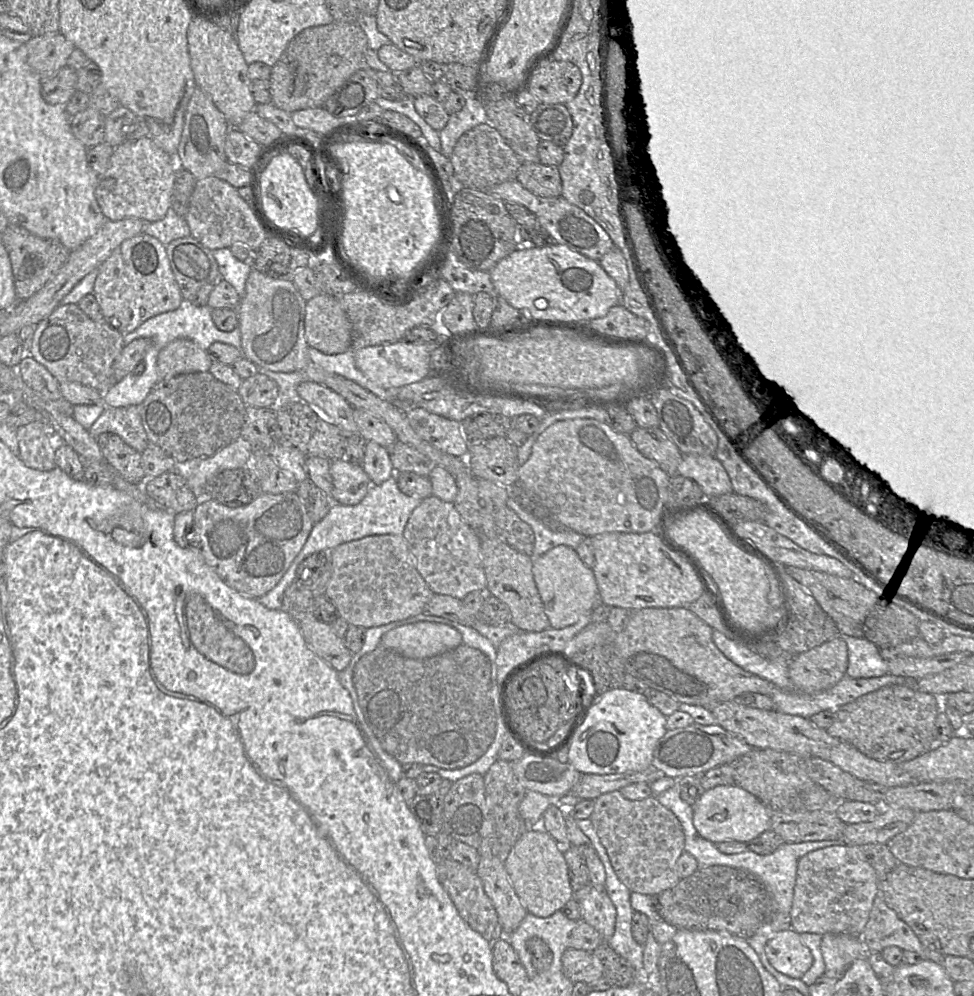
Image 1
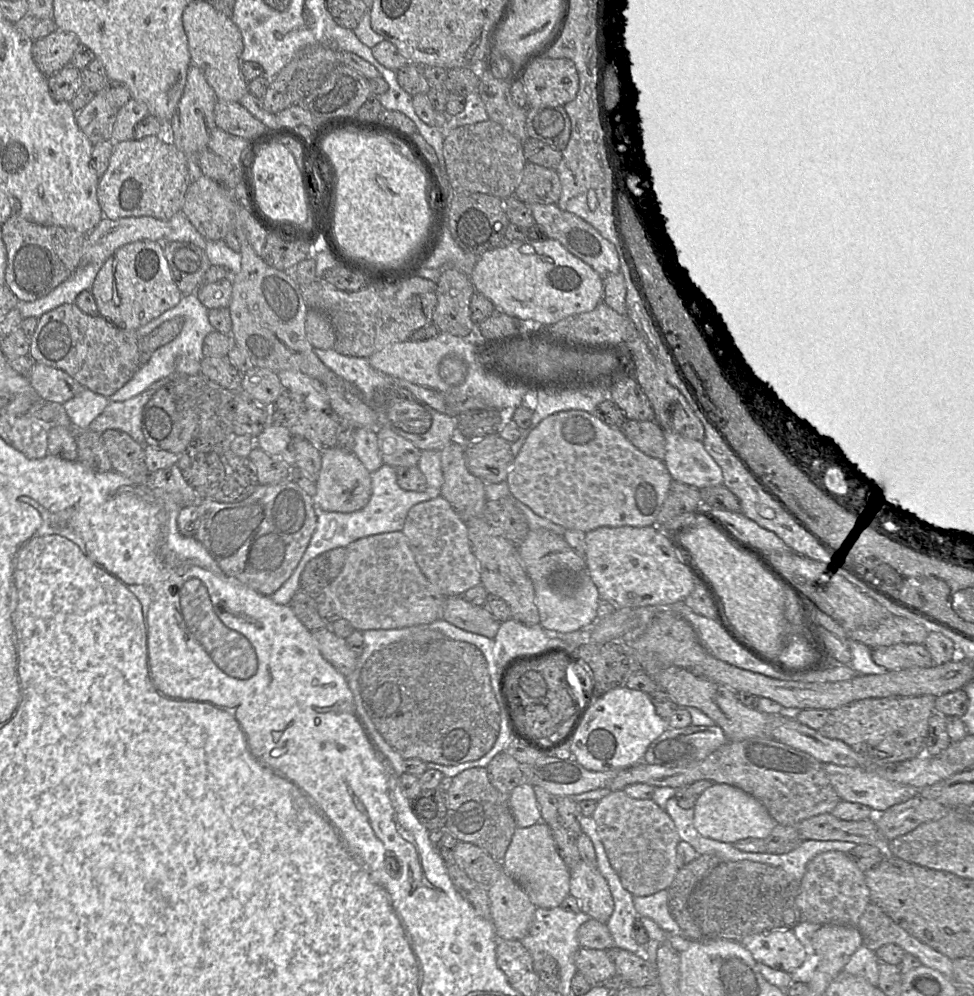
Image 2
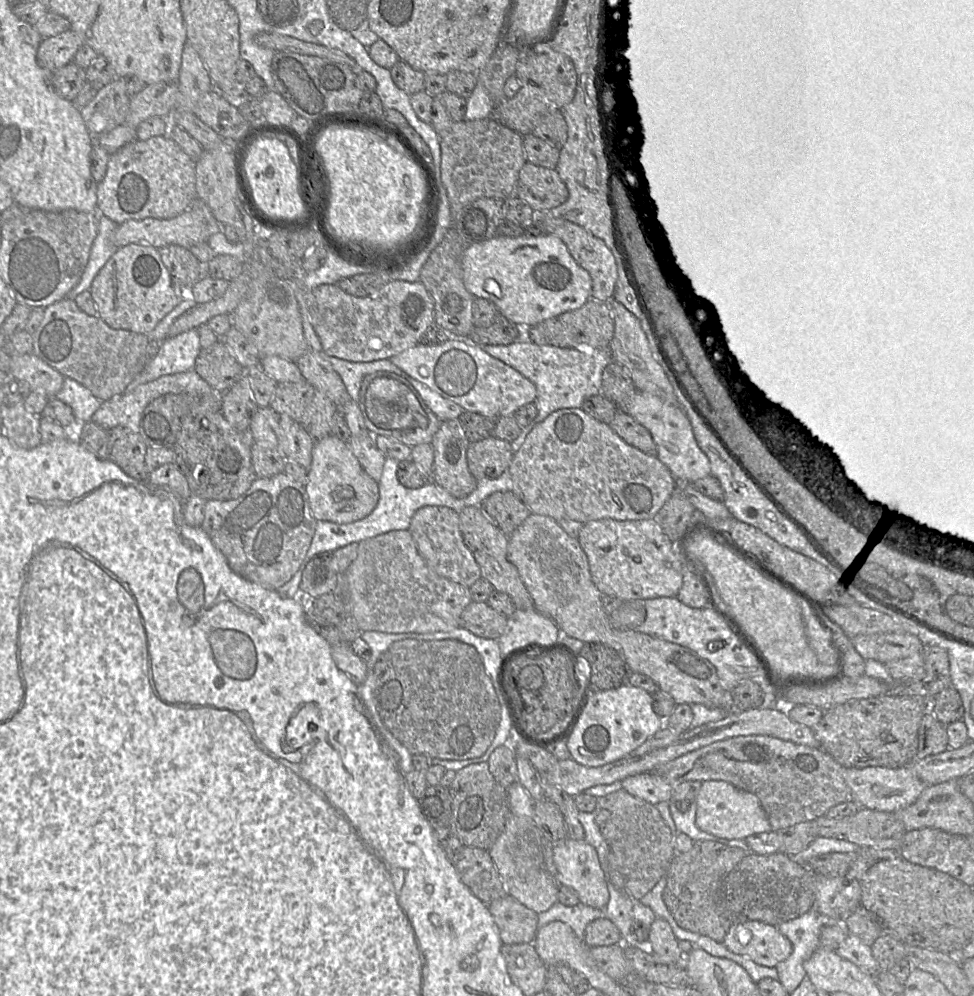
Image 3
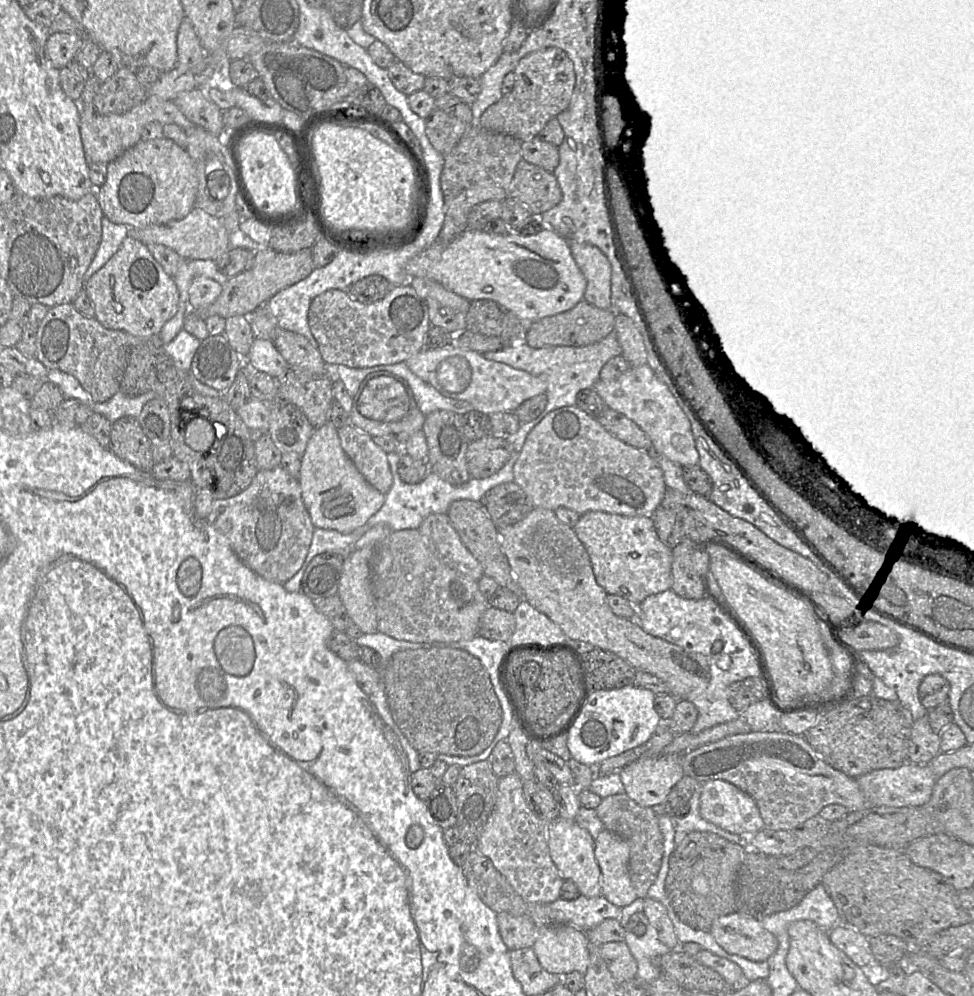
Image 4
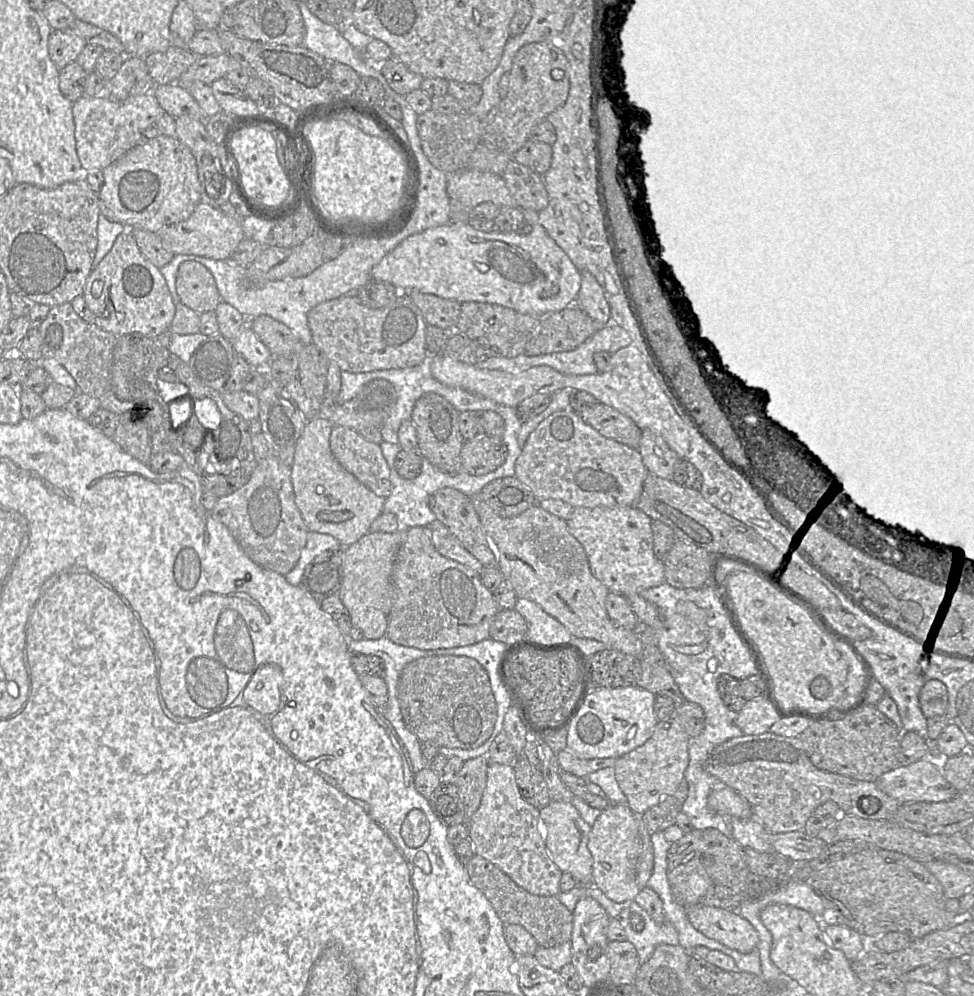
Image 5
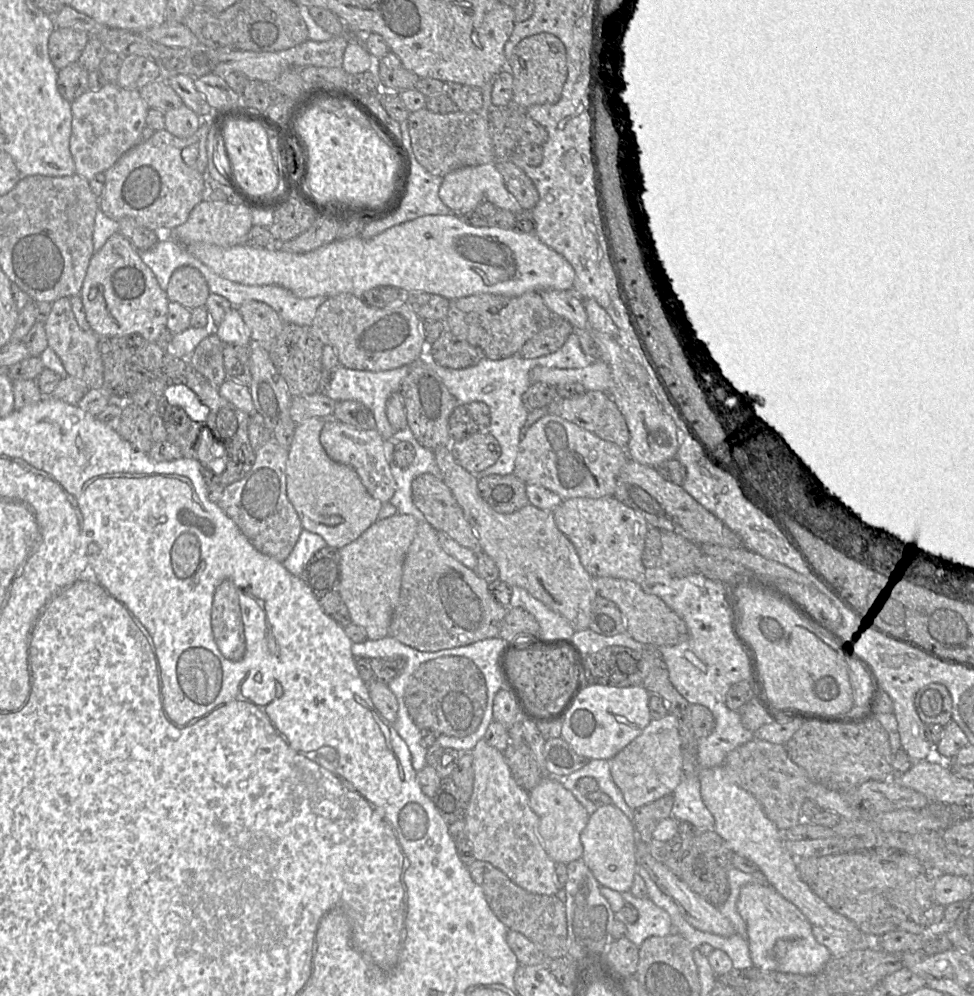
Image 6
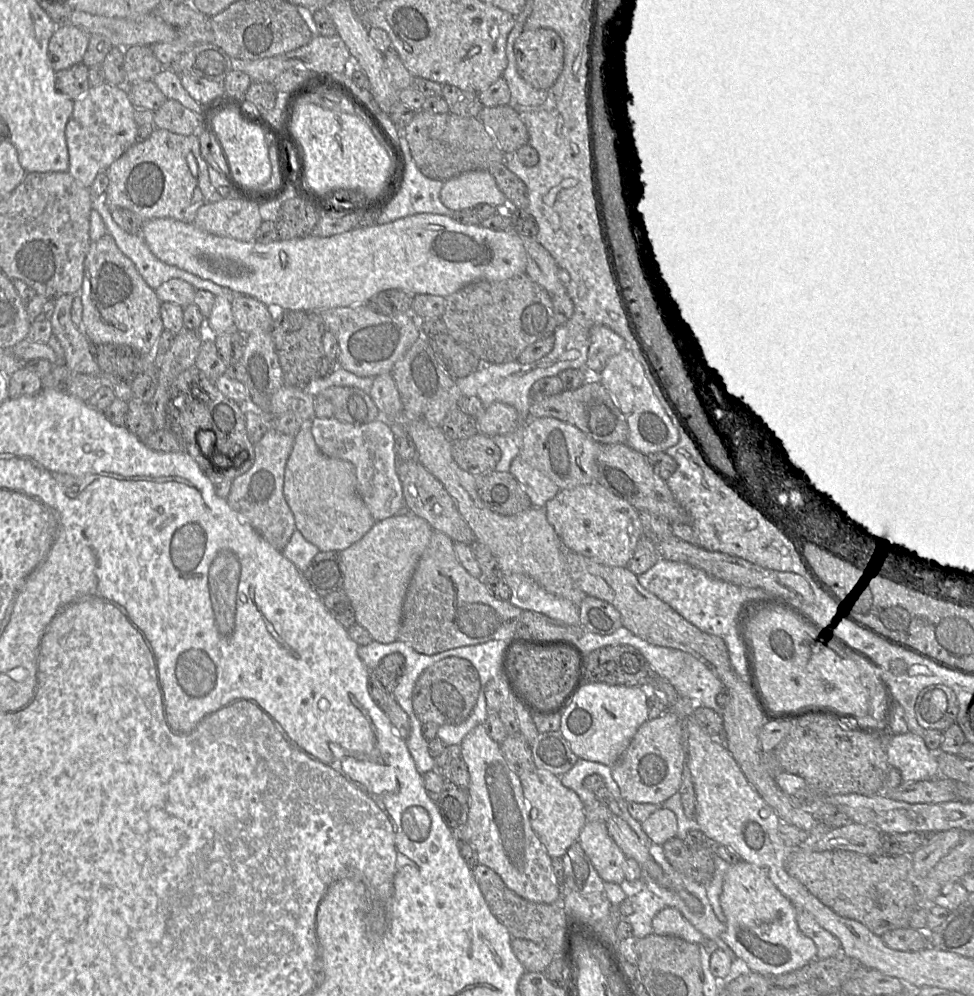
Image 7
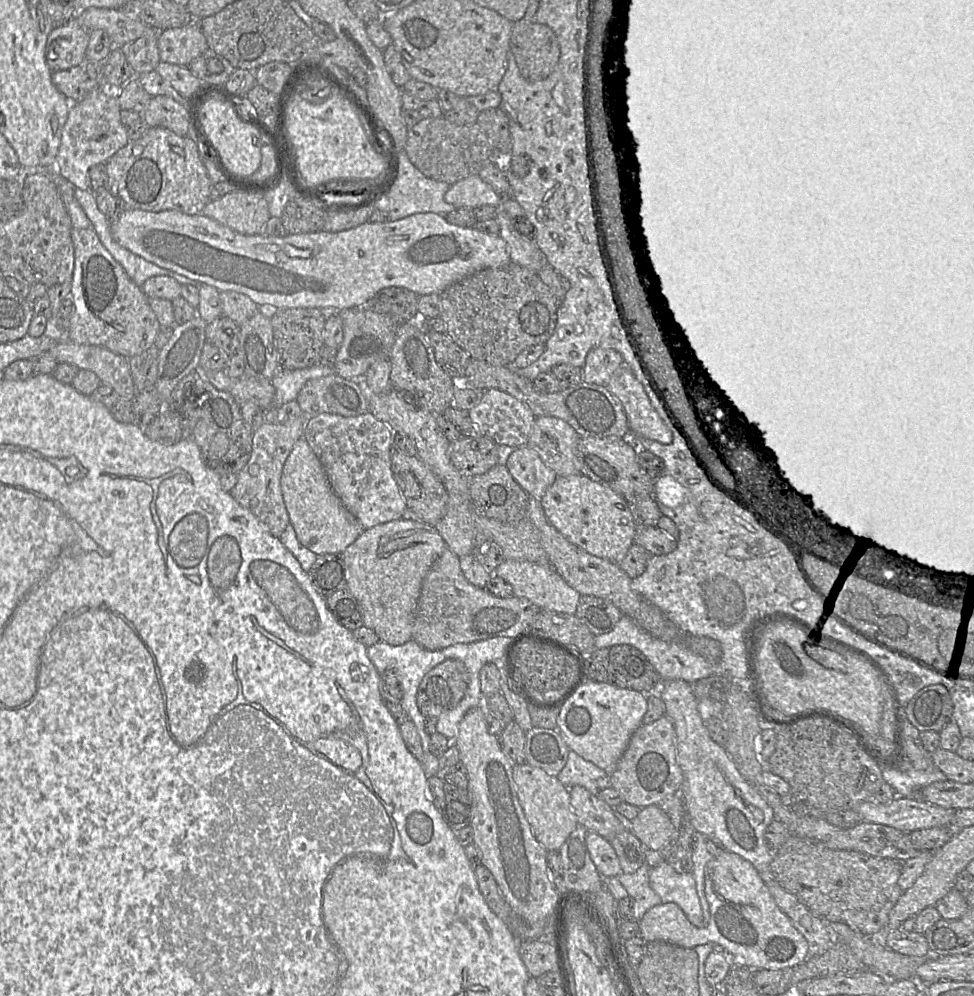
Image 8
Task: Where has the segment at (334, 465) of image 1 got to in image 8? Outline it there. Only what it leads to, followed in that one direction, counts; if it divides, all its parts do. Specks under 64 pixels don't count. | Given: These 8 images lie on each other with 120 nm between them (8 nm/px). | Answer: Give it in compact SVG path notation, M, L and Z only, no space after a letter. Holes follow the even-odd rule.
M303 435L283 466L281 490L298 541L317 555L343 553L365 530L332 490L321 462Z

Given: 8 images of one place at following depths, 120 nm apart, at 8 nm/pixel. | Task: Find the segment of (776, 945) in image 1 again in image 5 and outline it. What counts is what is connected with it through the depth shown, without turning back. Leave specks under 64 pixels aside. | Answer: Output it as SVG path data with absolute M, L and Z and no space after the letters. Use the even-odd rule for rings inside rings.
M702 906L685 909L685 913L696 930L728 948L749 953L757 947L758 932L737 911Z

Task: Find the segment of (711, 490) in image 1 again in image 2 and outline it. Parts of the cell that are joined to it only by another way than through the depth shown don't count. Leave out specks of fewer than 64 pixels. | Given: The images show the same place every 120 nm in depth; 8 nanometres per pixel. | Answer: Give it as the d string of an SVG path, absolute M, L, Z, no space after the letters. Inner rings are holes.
M664 432L664 439L663 463L673 481L697 489L723 484L722 471L706 452L702 442L684 438L675 432Z

